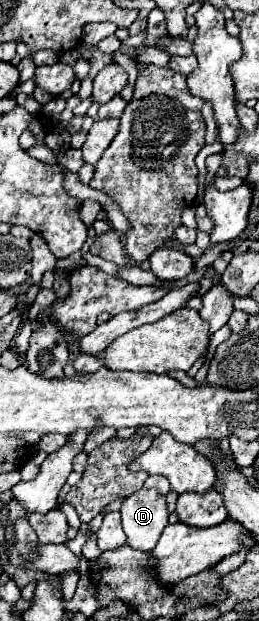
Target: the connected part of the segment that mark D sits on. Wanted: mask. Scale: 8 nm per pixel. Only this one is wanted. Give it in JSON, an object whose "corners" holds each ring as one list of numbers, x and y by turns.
{"corners":[[143,488,125,498,121,516,127,544,143,552,153,550,163,534,163,528,169,524,167,502,157,488]]}

